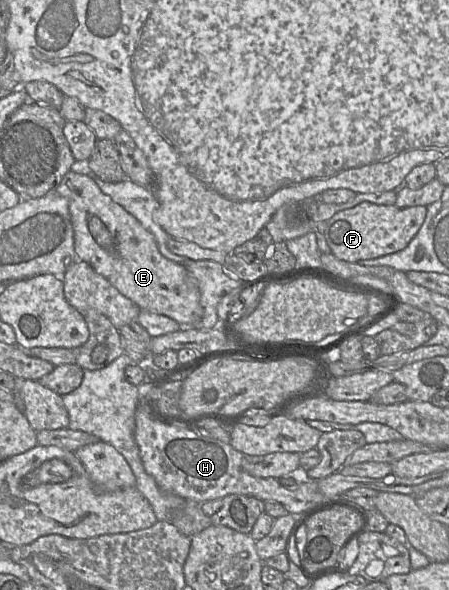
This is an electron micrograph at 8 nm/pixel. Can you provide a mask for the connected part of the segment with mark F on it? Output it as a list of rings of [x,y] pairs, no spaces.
[[[361,202],[329,218],[323,234],[334,256],[346,262],[357,263],[404,249],[419,231],[426,214],[426,206],[399,208],[396,205]]]

